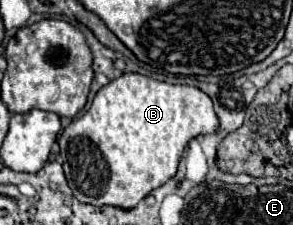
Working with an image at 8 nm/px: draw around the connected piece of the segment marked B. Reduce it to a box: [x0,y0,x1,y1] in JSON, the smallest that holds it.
[58,73,218,209]

